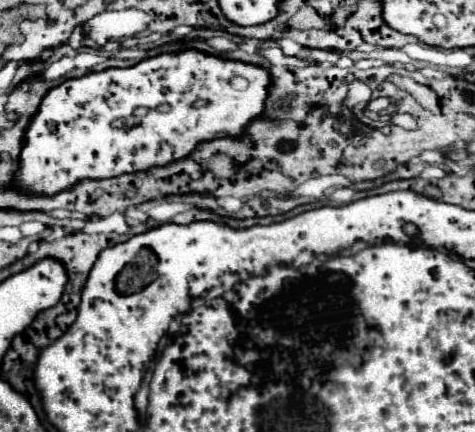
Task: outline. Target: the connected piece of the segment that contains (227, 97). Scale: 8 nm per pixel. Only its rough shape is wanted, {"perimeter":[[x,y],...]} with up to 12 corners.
{"perimeter":[[188,49],[48,91],[18,189],[168,165],[264,111]]}

